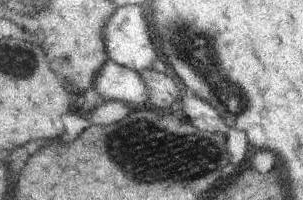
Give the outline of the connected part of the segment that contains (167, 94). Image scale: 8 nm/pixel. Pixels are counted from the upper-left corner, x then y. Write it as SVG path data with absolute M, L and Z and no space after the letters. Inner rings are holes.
M157 70L143 72L141 76L148 84L152 106L168 110L173 104L182 100L183 94L171 76Z

